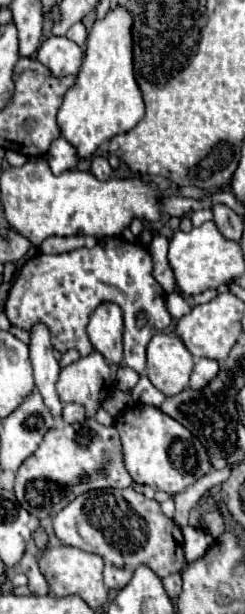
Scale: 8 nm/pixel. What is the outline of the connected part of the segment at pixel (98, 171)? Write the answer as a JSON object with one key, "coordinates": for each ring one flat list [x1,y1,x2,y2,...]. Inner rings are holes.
{"coordinates":[[97,155,97,157,93,157,93,161,91,161,91,173,93,173,99,181,105,181,105,179,111,177,113,169,111,169,111,165,107,163,107,159,105,159,103,155]]}

